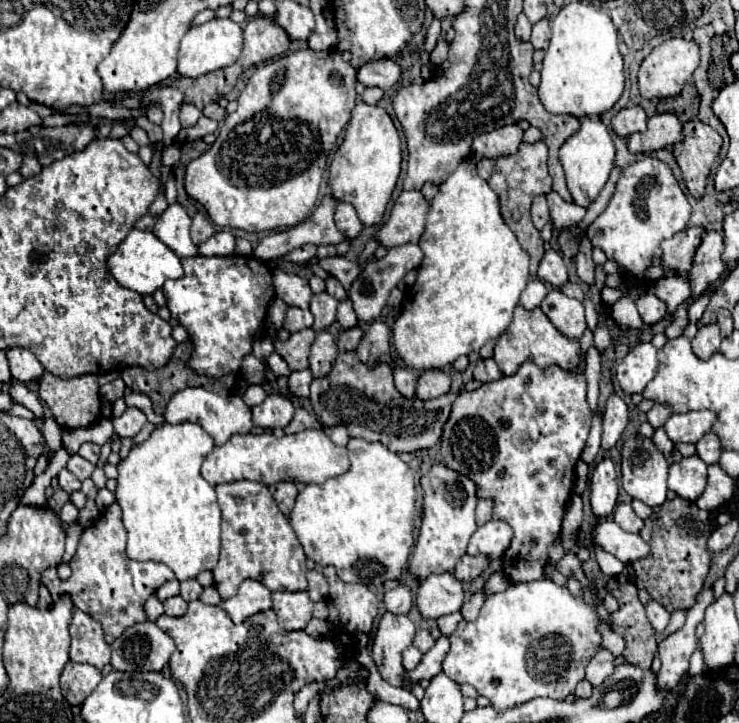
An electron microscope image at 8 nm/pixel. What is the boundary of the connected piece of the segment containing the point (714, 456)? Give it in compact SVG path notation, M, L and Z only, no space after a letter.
M708 432L704 434L698 442L696 442L696 454L706 462L706 464L714 464L718 462L718 456L720 456L720 440L716 434Z

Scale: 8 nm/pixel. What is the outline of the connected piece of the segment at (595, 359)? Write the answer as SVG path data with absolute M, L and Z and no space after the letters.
M590 346L586 352L586 364L584 364L584 376L588 382L588 406L592 414L596 414L598 408L598 382L602 376L602 366L600 366L600 352Z

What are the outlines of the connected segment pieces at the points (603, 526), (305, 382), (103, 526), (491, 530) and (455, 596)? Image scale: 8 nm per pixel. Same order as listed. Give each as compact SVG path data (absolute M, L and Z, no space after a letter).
M612 520L598 522L598 526L594 528L594 540L624 564L652 554L650 546L642 540L640 534L626 532Z
M300 370L300 372L292 372L288 378L288 388L294 396L308 396L308 386L312 382L312 372L310 370Z
M118 502L106 508L102 516L82 532L78 550L72 558L72 576L68 580L60 580L54 568L46 568L42 572L42 584L50 590L52 598L70 594L78 610L102 624L108 644L112 644L132 624L146 620L146 598L168 580L174 580L174 572L166 564L138 562L126 556L126 528L122 524L122 508Z
M490 520L482 524L470 538L468 552L486 554L488 558L498 558L506 552L512 542L512 528L502 520Z
M450 572L430 574L418 588L418 610L424 618L440 618L462 608L464 584Z

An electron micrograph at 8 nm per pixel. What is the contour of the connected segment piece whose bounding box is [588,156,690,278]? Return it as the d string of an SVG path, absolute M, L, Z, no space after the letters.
M644 156L624 168L610 204L588 226L588 238L594 248L600 248L606 258L616 260L628 276L636 278L650 266L654 256L660 256L660 242L682 232L688 220L690 204L668 164L654 156Z

